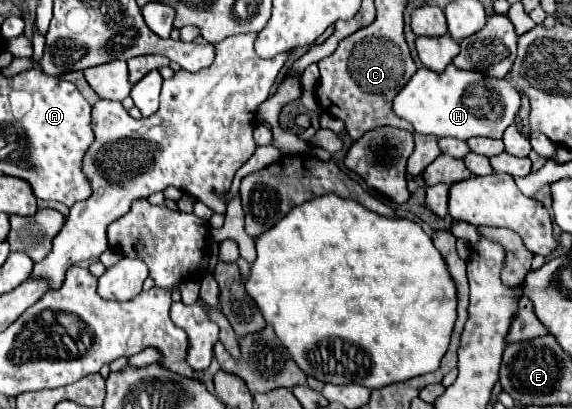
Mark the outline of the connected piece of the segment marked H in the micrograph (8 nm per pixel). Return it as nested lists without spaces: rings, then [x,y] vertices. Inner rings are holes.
[[[449,65],[443,73],[419,67],[393,99],[393,113],[409,121],[417,133],[461,141],[475,135],[501,139],[503,131],[513,125],[517,109],[519,93],[515,93],[503,79],[489,79],[481,73],[455,69],[455,65]]]

